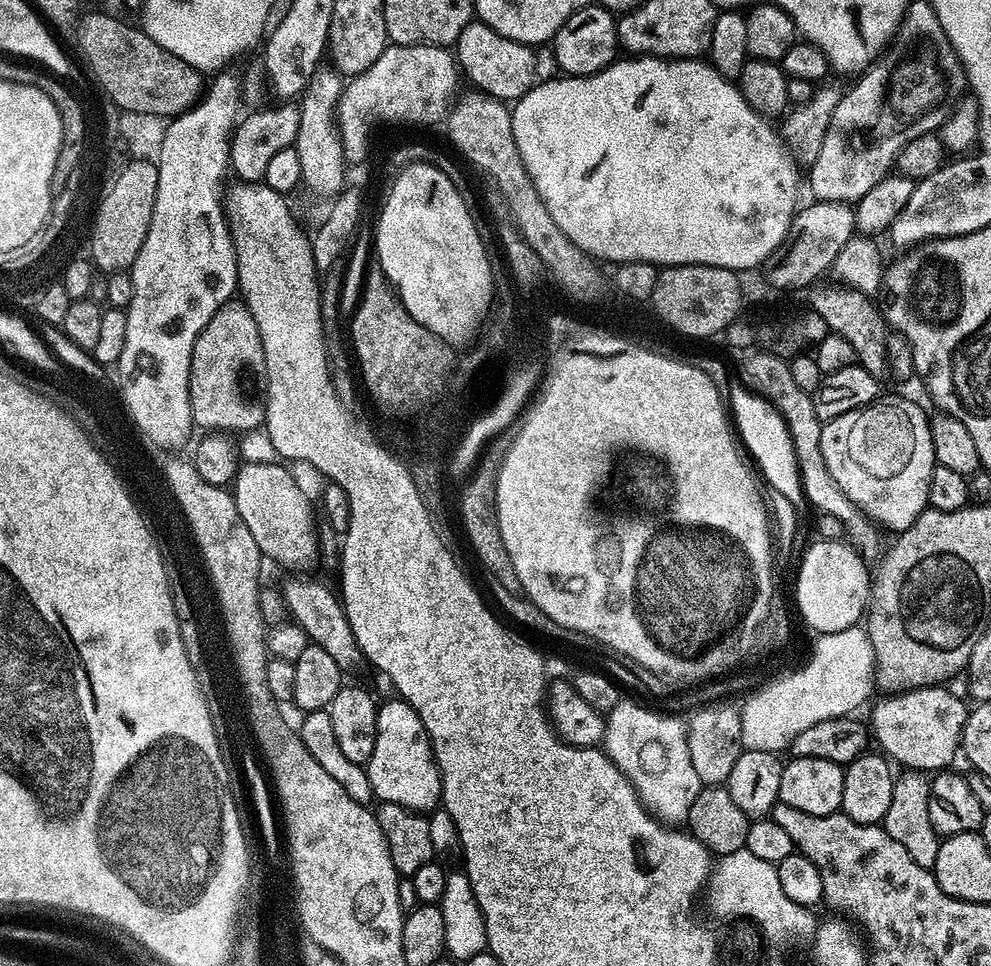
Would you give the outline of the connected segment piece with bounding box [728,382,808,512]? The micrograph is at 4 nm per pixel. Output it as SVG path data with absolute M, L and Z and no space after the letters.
M735 382L728 393L728 408L741 445L749 457L760 466L759 475L768 482L773 493L780 495L798 512L807 509L808 503L801 486L797 455L794 454L793 440L790 438L785 420L768 400L750 391L742 382Z

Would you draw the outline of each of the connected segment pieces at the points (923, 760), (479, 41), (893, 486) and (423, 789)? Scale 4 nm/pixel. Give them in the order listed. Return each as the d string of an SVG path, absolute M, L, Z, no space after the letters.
M929 686L927 688L910 688L907 692L898 692L895 694L885 695L884 700L880 700L876 705L873 703L872 724L870 723L870 732L880 743L879 751L885 757L891 758L897 765L903 766L908 770L917 772L927 772L935 774L941 770L947 769L948 764L962 748L964 738L964 727L968 721L969 705L964 705L958 697L952 692L947 692L944 686Z
M473 22L462 30L462 34L456 39L454 55L461 73L468 75L468 80L479 91L495 100L515 102L524 97L533 84L537 83L534 62L536 53L529 45L522 42L514 42L498 30L479 22Z
M900 396L883 400L823 421L822 456L826 458L826 468L830 470L834 482L838 482L842 494L846 494L846 498L850 498L850 502L854 502L877 525L885 524L892 534L899 534L929 507L930 478L937 462L934 442L930 438L929 413L924 413L914 401L903 400Z
M393 698L379 705L376 709L376 741L374 754L366 765L370 778L372 795L377 801L386 804L397 804L411 812L428 814L441 803L444 783L440 781L440 767L436 764L436 755L432 752L432 743L426 734L426 726L422 726L422 718L405 700Z

